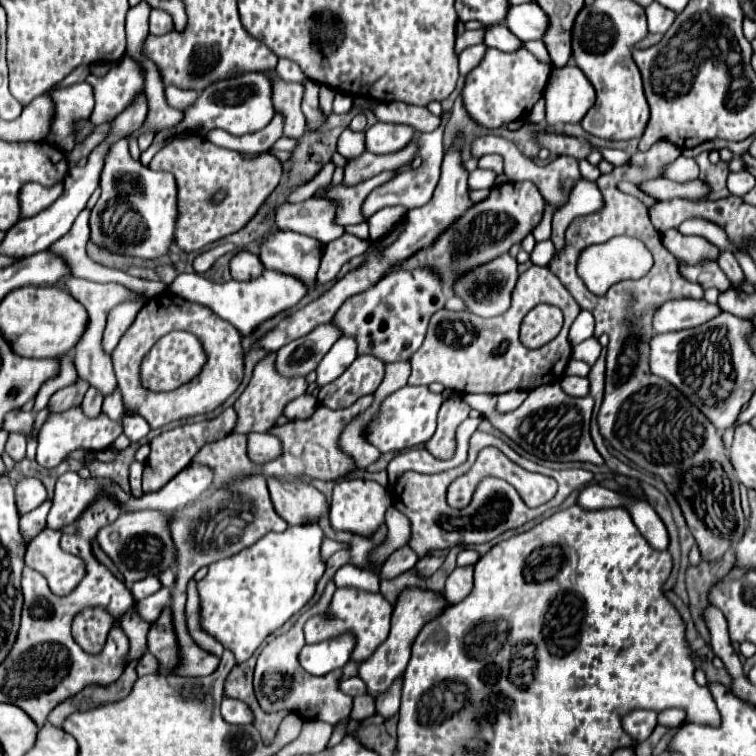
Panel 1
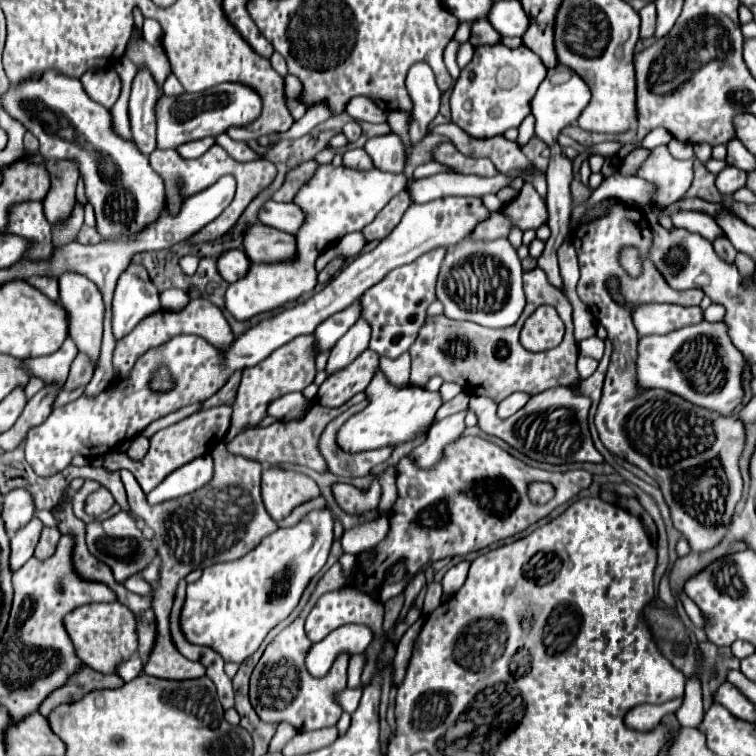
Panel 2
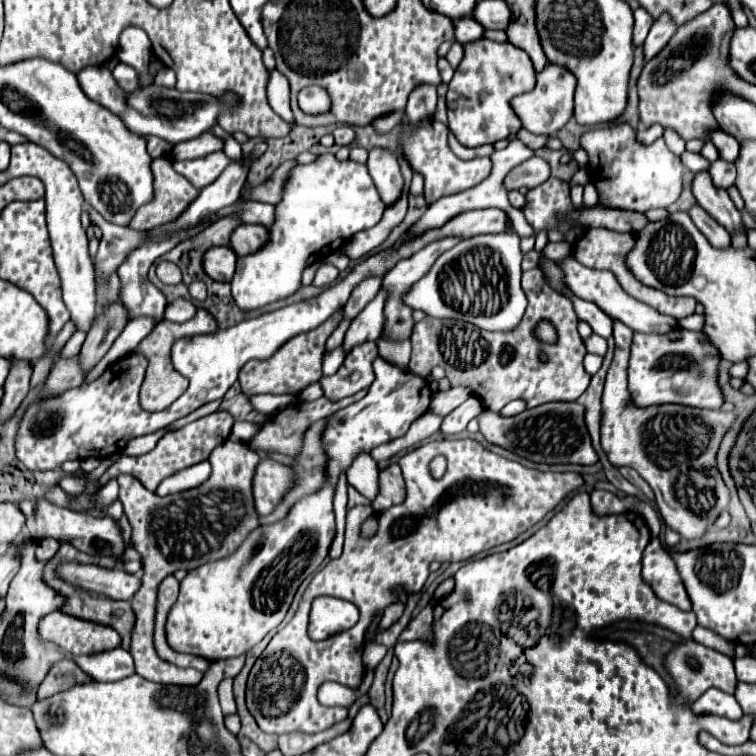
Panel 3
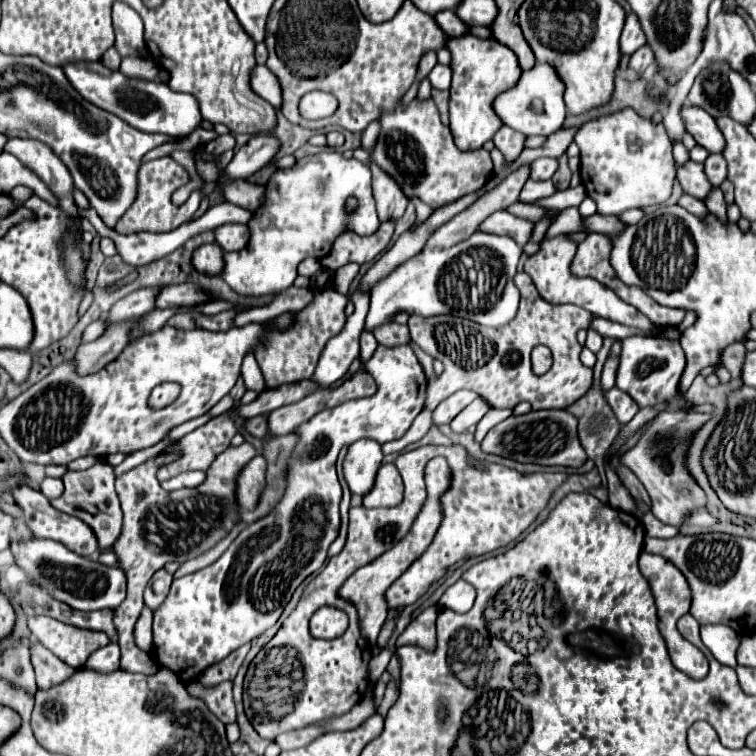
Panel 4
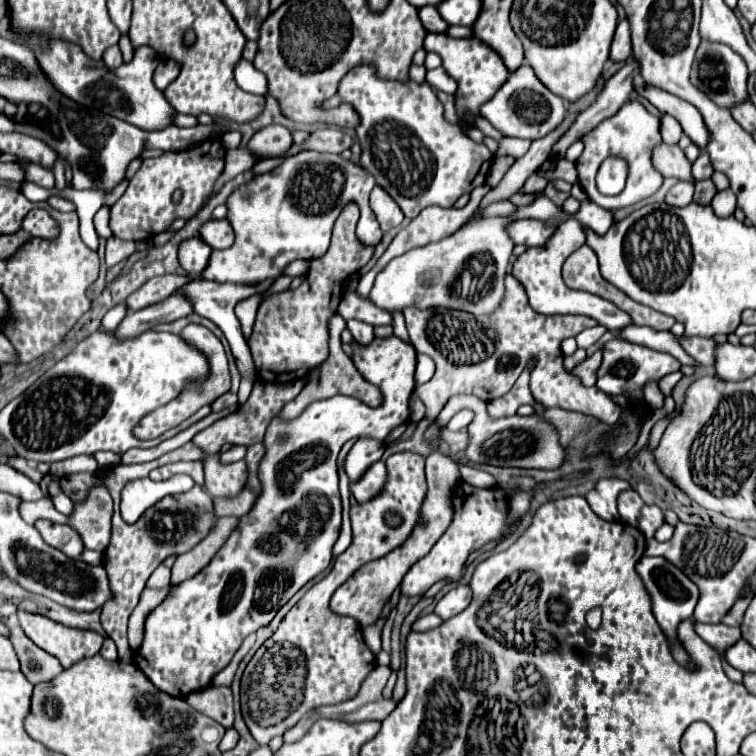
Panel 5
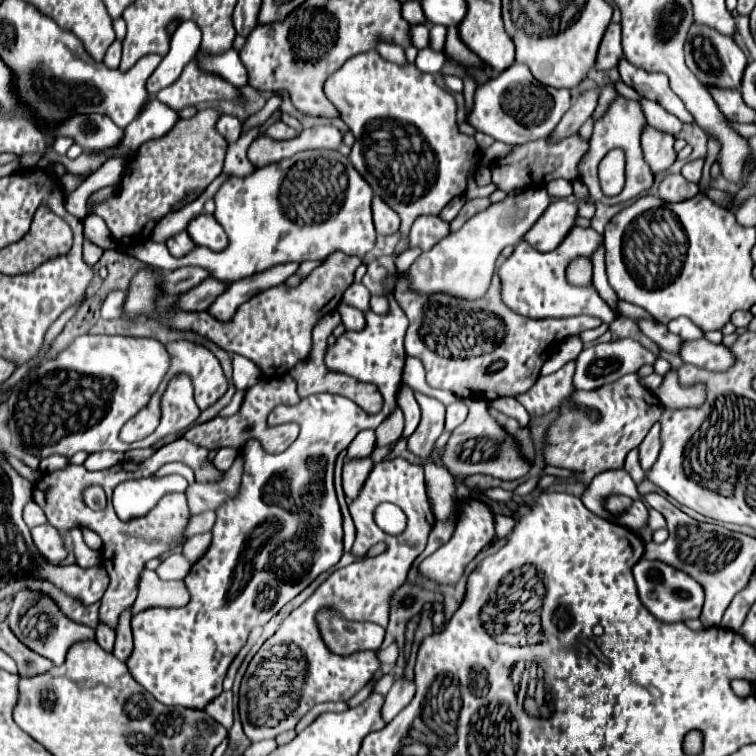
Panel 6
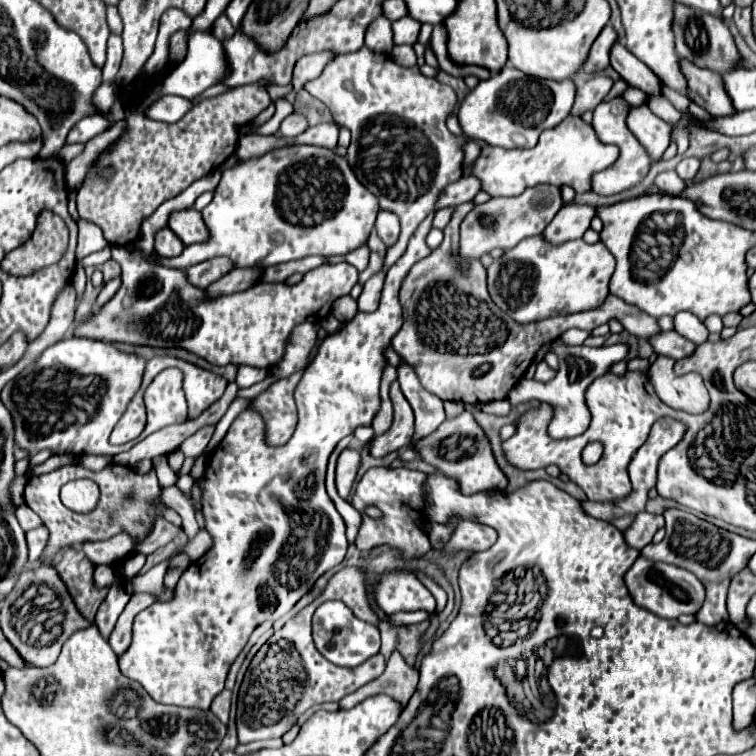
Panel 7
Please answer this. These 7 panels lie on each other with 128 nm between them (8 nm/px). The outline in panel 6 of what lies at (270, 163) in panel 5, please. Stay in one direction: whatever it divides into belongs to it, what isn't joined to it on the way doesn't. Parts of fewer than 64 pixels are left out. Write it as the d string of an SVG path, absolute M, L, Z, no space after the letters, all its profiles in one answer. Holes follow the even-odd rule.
M260 127L248 130L236 142L228 145L223 173L244 177L255 170L255 167L248 160L246 154L252 141L259 135L259 131Z

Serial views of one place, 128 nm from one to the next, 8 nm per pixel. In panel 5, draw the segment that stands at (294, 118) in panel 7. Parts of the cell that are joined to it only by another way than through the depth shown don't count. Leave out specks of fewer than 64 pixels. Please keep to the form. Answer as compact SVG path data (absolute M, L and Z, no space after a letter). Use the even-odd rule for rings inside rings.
M270 124L258 130L248 144L248 148L260 158L282 156L290 146L292 146L292 134L286 126L280 124Z

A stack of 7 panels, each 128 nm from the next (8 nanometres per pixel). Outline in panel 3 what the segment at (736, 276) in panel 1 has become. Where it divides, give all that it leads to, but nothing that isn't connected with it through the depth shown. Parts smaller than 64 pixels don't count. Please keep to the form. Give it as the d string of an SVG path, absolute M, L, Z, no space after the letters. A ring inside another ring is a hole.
M692 206L688 210L688 214L694 220L694 224L698 226L698 230L708 238L708 242L712 246L716 246L716 248L730 246L730 234L728 234L728 230L722 224L718 224L716 220L712 220L712 216L708 216L708 212L704 212L704 208Z

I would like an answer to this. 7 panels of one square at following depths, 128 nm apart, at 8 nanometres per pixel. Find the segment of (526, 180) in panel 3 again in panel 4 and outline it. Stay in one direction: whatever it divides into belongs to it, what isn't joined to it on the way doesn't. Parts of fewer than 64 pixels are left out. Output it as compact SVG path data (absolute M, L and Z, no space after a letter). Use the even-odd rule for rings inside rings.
M540 158L532 162L532 180L550 180L558 170L558 160L554 158Z

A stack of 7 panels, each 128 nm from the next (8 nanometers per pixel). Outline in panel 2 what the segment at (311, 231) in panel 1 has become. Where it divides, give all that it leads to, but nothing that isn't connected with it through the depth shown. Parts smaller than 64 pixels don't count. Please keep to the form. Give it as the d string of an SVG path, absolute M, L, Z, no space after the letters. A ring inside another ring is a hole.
M268 200L264 208L258 212L258 220L266 226L274 226L278 230L284 230L288 234L294 234L296 228L302 226L304 214L302 210L290 202L290 204L278 204L274 200Z

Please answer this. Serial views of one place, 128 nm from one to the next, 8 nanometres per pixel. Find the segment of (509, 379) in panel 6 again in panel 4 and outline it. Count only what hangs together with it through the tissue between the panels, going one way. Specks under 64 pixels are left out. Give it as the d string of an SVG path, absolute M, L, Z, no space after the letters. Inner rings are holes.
M524 272L514 276L514 284L520 290L520 306L514 320L504 328L484 328L472 320L448 314L432 318L410 316L408 328L412 340L426 354L444 364L444 372L438 378L428 380L426 410L432 412L442 400L462 388L476 392L494 408L514 408L518 402L526 400L534 410L562 410L580 400L592 388L592 370L580 364L578 356L582 346L576 342L576 332L590 328L592 314L572 304L548 304L536 294L536 286ZM536 344L544 344L552 352L552 368L542 376L536 376L530 366L530 352ZM618 388L606 390L604 398L606 398L608 406L612 408L612 412L620 424L628 424L634 418L634 414L638 412L638 404L626 392L622 392Z

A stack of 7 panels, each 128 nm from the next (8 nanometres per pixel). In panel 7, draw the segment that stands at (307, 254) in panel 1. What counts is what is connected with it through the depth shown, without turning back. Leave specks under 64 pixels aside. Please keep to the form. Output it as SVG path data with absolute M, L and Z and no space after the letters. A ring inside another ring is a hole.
M194 208L172 212L168 218L168 228L182 240L184 246L190 246L194 242L204 242L208 238L208 228L200 212Z

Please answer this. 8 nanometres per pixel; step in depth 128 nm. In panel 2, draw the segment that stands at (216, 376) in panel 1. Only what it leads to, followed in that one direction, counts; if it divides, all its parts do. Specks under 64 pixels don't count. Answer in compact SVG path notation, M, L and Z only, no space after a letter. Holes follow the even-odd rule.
M196 298L182 312L162 312L160 310L160 312L144 318L128 336L124 336L116 344L116 350L114 350L114 370L116 370L116 374L118 376L126 376L132 370L134 362L144 352L148 352L150 348L156 348L156 346L168 342L168 338L178 336L178 334L196 334L196 336L202 336L208 342L212 342L216 348L226 348L234 340L234 334L232 334L232 330L228 326L224 314L212 302L202 300L202 298Z

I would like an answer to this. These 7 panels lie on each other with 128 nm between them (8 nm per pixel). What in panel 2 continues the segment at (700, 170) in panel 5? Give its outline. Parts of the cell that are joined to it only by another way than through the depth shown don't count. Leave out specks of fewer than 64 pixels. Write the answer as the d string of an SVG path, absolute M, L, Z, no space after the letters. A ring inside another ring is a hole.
M726 166L720 174L716 174L716 188L722 196L730 198L738 188L742 188L746 182L746 172L740 172L738 168Z

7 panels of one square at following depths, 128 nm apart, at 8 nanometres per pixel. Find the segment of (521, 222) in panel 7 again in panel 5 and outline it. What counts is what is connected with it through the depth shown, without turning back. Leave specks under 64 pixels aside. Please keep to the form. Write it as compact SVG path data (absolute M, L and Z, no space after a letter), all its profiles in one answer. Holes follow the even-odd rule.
M540 194L530 204L518 206L516 212L510 216L470 220L452 236L442 238L442 240L428 244L428 246L410 250L410 252L390 260L388 266L382 272L378 272L378 276L374 280L374 288L370 292L370 300L388 312L404 310L406 306L416 306L416 308L442 306L442 308L464 310L464 312L470 312L476 316L478 314L490 314L500 304L500 300L504 296L506 266L508 266L508 260L512 256L512 248L514 248L514 242L508 236L506 228L508 228L508 224L522 220L522 218L538 218L538 220L544 220L548 224L556 225L574 218L599 235L605 234L615 222L610 211L600 208L590 200L581 202L578 212L570 215L566 214L561 207L554 206L554 202L548 196ZM470 258L476 258L476 260L490 260L492 258L494 268L488 268L488 274L478 278L480 284L476 284L476 292L472 296L452 296L454 282L460 278L460 274L468 266Z

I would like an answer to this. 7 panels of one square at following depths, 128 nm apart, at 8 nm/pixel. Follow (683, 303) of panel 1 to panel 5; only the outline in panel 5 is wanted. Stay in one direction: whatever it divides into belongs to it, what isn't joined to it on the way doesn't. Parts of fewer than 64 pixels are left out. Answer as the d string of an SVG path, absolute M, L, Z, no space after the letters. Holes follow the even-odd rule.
M570 218L566 222L562 222L558 226L558 230L554 232L554 236L548 240L546 246L542 248L526 248L524 254L520 254L512 266L512 276L524 284L526 288L526 296L528 296L528 304L540 312L540 314L582 314L588 318L594 318L598 324L606 326L608 330L620 330L628 324L632 324L630 316L626 312L622 312L620 308L616 308L614 304L610 304L608 300L594 296L590 292L580 292L580 290L570 290L562 276L560 276L560 266L564 264L564 260L568 258L568 254L572 254L574 250L578 250L584 244L586 236L584 236L584 224L580 224L578 220Z

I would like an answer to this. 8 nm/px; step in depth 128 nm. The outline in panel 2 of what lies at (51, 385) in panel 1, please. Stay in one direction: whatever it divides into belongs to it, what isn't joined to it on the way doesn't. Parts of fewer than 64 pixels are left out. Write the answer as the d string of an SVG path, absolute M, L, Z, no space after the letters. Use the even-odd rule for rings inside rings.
M66 338L62 348L56 352L56 354L50 354L46 358L34 358L34 360L22 360L22 368L28 370L30 374L42 378L46 384L52 380L52 382L58 382L62 384L68 376L68 370L70 370L70 364L72 360L76 358L78 354L78 348L76 344L72 342L72 338Z

